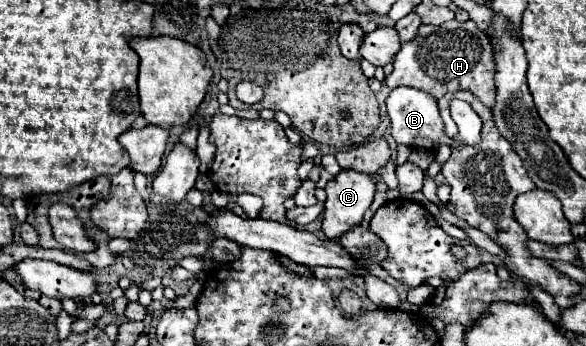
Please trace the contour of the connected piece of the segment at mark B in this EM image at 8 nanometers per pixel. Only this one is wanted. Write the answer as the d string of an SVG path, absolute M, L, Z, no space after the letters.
M397 87L387 97L387 113L391 119L391 135L397 143L405 143L409 147L419 147L427 151L435 151L439 143L447 141L447 145L453 143L451 137L447 137L443 119L437 109L437 99L425 91L417 91L411 87Z

